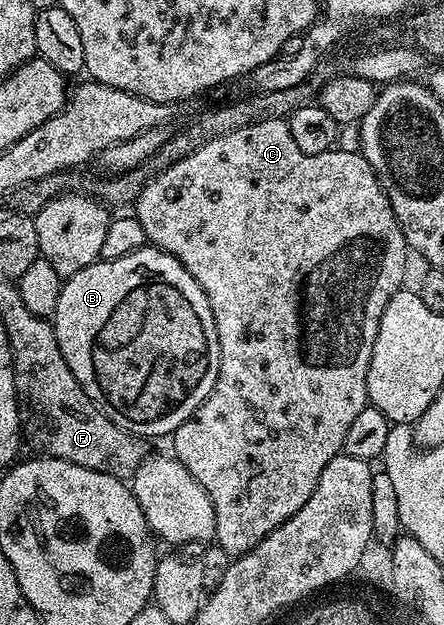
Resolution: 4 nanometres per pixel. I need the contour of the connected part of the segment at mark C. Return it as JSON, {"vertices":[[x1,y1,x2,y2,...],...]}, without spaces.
{"vertices":[[282,119,261,121,245,125,245,129,225,133,225,137,209,141,209,145,201,145,197,153,189,153,185,161,169,165,169,169,143,186,134,201,133,214,141,221,141,229,145,229,147,243,175,255,177,261,189,269,197,285,201,285,209,301,209,309,213,309,219,342,217,381,206,401,173,432,169,442,175,459,181,461,189,473,193,473,197,485,201,485,201,489,209,493,209,501,213,501,214,542,227,551,228,556,238,557,253,550,264,537,273,533,273,529,289,521,289,517,293,517,293,513,297,513,297,509,301,509,309,497,313,497,313,489,317,489,317,481,325,465,329,465,329,461,333,461,333,457,343,451,349,425,353,425,361,409,368,407,367,374,369,361,373,357,373,345,377,341,377,329,381,325,381,313,389,300,404,286,409,248,401,225,389,205,389,197,385,197,363,154,355,149,330,149,316,155,303,153,293,139,289,123]]}

